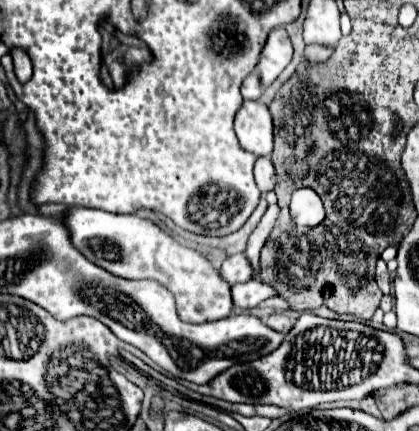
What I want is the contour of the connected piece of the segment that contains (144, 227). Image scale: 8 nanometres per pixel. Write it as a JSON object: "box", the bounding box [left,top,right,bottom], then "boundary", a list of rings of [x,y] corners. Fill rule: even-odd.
{"box":[67,208,231,324],"boundary":[[[71,208],[67,210],[67,226],[75,248],[83,256],[107,272],[127,280],[157,280],[165,286],[177,302],[177,314],[183,322],[201,324],[221,320],[231,314],[231,286],[211,266],[211,262],[179,244],[173,236],[161,230],[155,222],[139,218],[135,214],[111,214],[93,208]]]}

